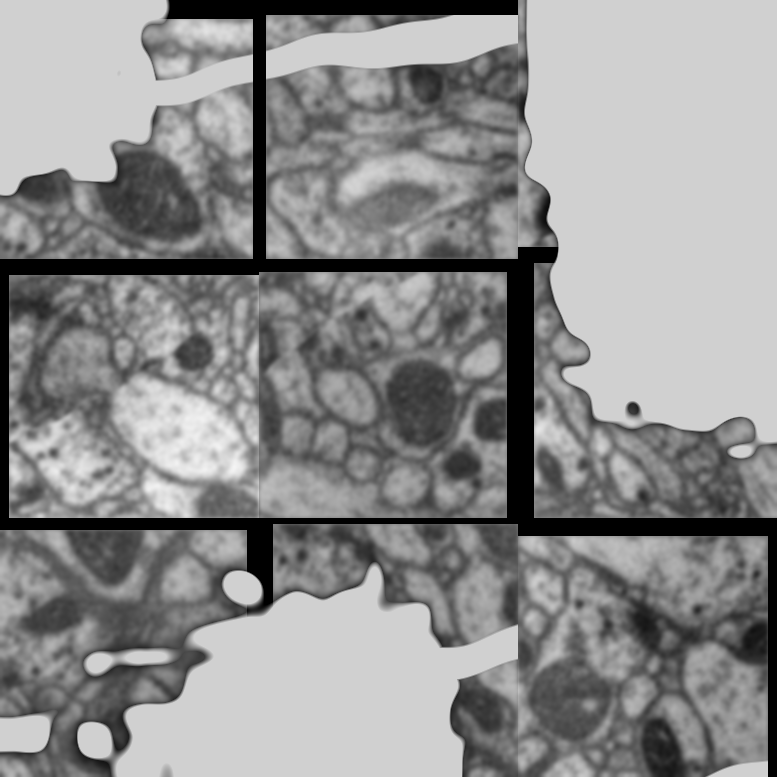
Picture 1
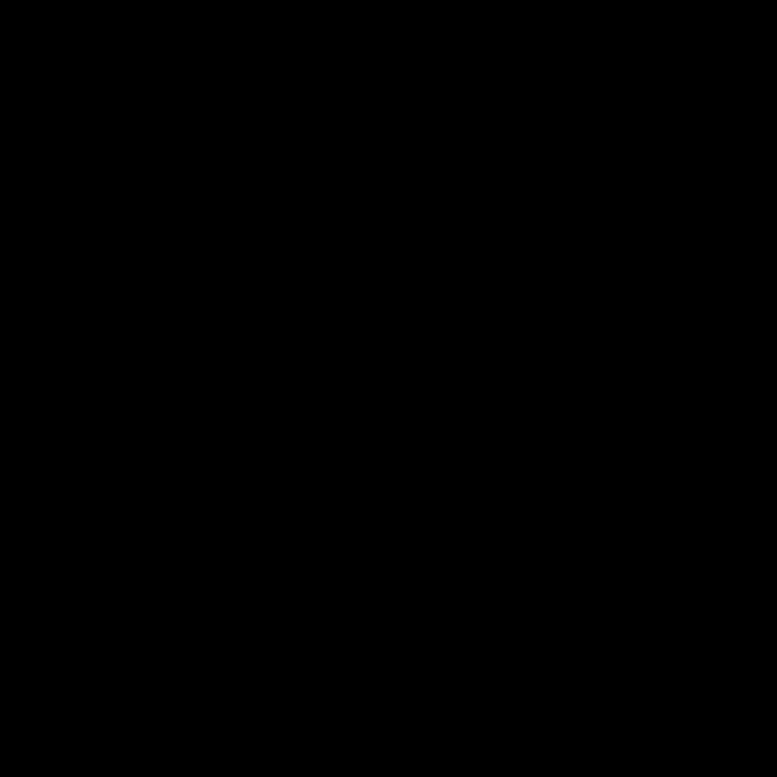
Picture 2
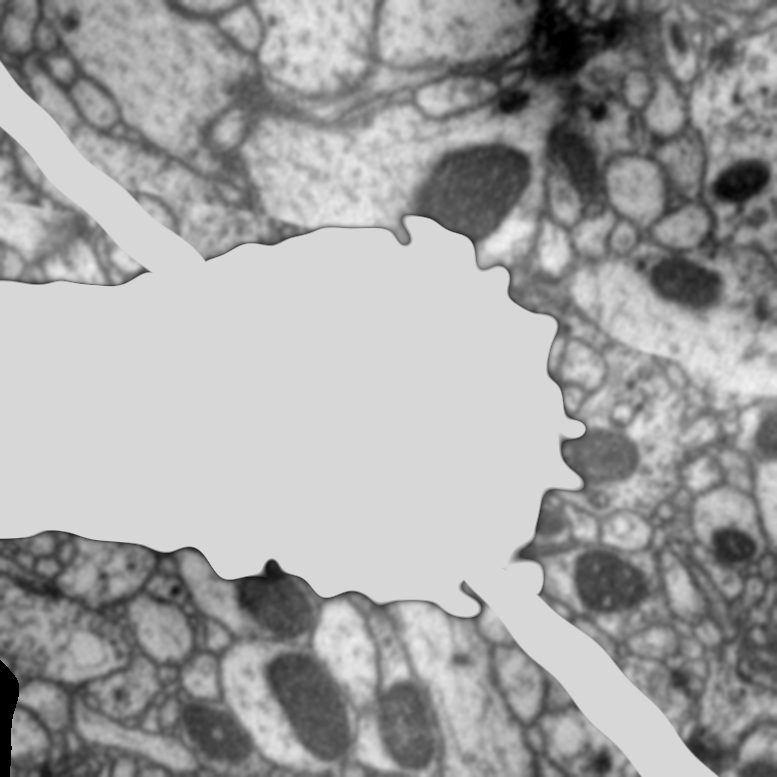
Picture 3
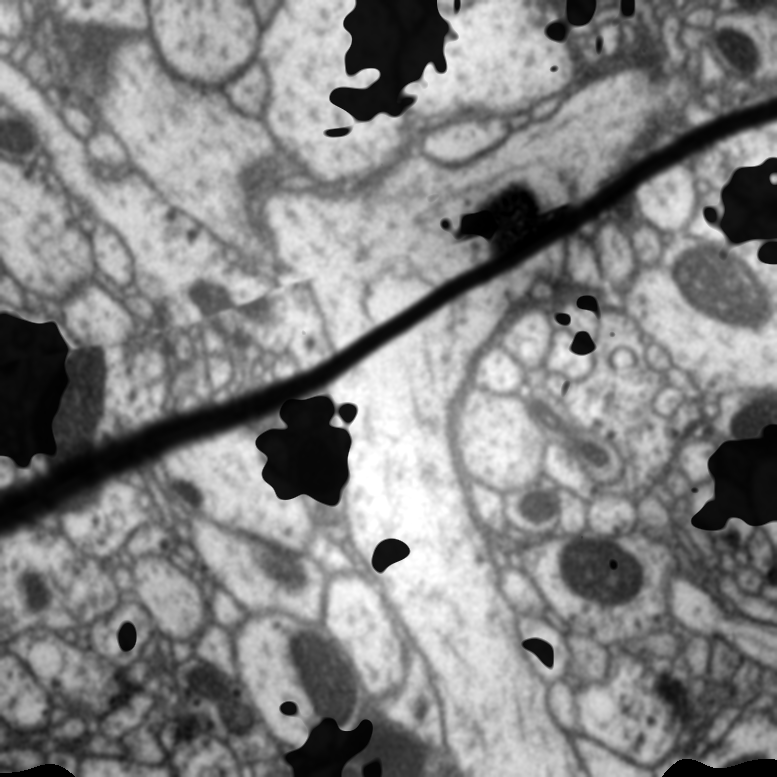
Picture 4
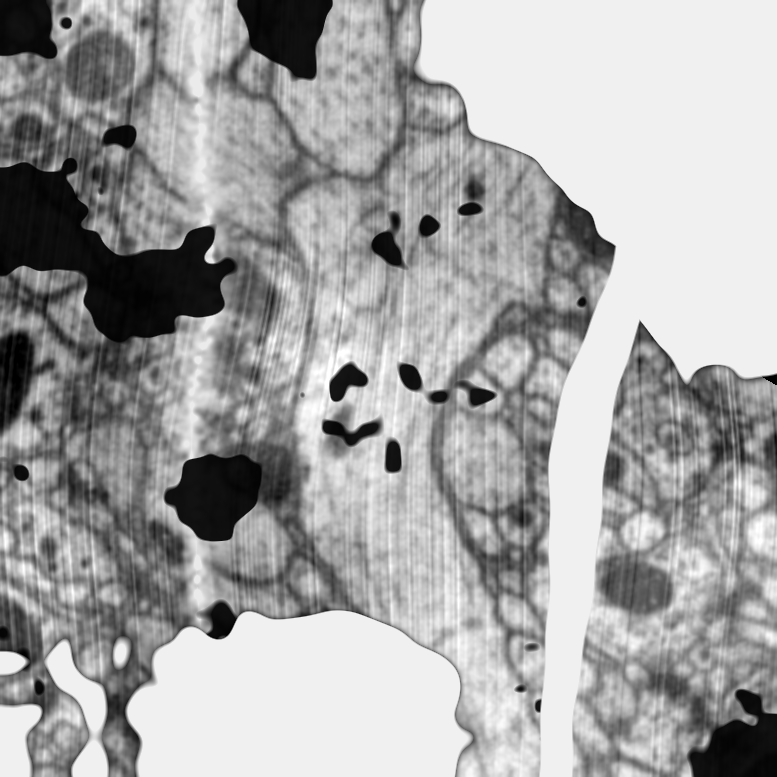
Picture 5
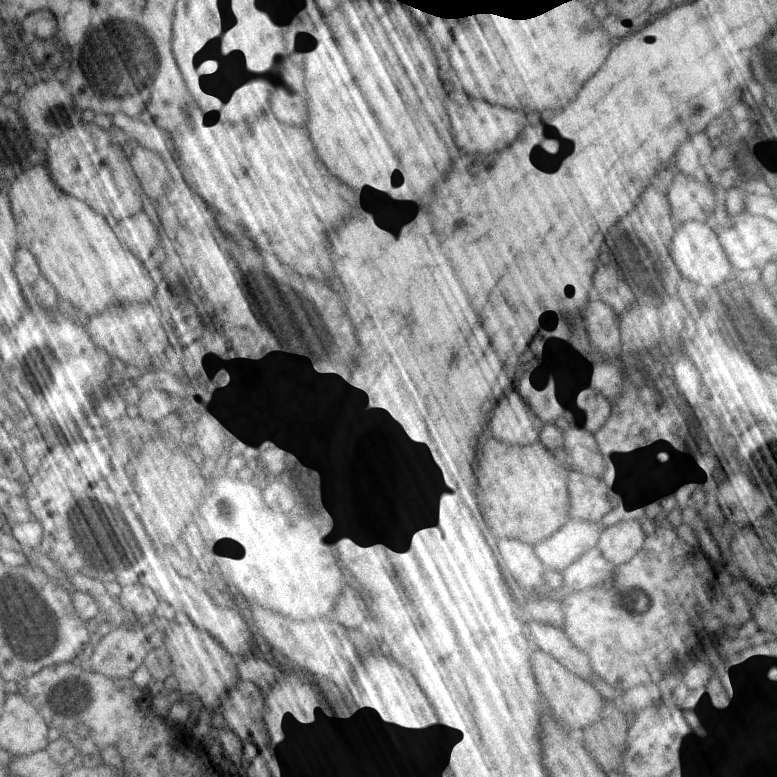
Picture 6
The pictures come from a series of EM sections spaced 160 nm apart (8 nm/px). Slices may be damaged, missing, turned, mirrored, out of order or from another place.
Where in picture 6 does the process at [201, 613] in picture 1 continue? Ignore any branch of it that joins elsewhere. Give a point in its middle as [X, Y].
[523, 491]

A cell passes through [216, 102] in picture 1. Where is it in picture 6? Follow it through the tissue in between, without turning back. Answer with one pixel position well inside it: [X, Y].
[575, 702]

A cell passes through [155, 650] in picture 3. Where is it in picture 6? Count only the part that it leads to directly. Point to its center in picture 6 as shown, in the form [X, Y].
[204, 669]

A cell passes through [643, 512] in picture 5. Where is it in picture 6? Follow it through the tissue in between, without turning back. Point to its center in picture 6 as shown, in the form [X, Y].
[618, 544]

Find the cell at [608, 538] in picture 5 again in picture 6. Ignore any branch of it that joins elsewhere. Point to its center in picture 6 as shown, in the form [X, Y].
[591, 570]

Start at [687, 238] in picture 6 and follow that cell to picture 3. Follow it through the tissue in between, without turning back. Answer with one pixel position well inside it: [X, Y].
[635, 185]

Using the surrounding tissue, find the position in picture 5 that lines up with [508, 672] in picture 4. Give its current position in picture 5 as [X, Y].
[487, 677]

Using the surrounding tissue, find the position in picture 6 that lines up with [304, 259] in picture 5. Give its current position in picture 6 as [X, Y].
[317, 273]

